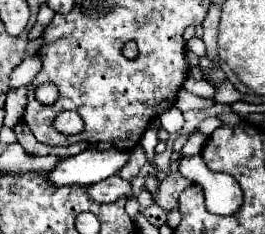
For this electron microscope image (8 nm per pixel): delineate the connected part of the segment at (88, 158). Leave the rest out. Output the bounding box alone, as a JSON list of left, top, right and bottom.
[42,148,128,188]

